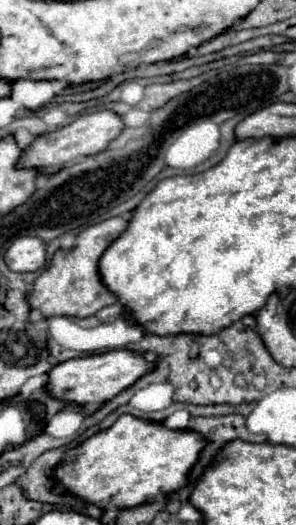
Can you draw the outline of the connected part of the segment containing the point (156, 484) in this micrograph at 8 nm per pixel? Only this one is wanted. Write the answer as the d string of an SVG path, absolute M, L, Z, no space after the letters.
M120 416L108 430L94 434L66 452L54 470L54 480L68 492L100 506L134 508L150 498L170 494L188 484L190 470L200 458L206 438L194 430L168 430L160 422Z

